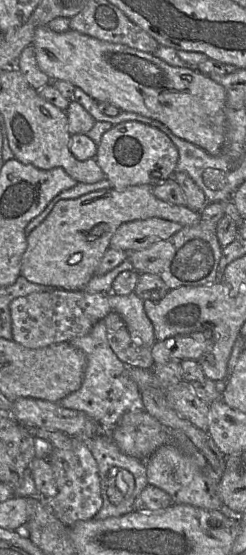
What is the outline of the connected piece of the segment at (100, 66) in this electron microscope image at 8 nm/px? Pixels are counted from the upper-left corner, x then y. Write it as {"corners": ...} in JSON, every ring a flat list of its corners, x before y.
{"corners":[[47,25,36,28,32,45,38,66,51,80,70,82,96,101,108,102,122,111,134,112,158,120,174,135,201,147,211,155,221,152,227,132,226,91,222,85,202,72,171,66,152,53,124,44,102,41,71,29,56,32]]}

